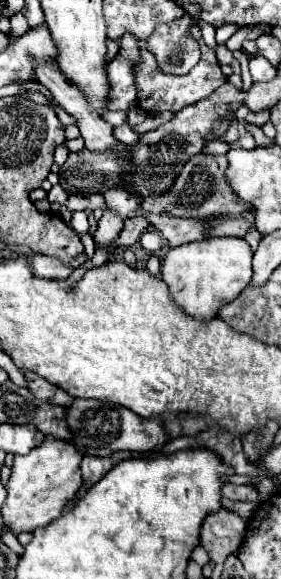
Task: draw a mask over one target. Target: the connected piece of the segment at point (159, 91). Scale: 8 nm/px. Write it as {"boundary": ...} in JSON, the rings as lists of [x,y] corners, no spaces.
{"boundary":[[[197,29],[197,35],[195,39],[199,41],[201,45],[201,61],[197,67],[191,69],[189,75],[183,75],[183,77],[177,77],[177,75],[163,75],[159,69],[157,69],[157,63],[155,63],[155,57],[145,49],[141,47],[141,61],[137,61],[135,65],[135,81],[137,81],[137,103],[139,103],[139,109],[147,111],[147,113],[163,113],[163,111],[171,111],[171,113],[177,113],[181,111],[185,105],[193,105],[205,97],[209,97],[217,87],[221,87],[223,83],[227,83],[225,75],[221,73],[221,67],[217,63],[217,57],[215,57],[215,51],[209,49],[203,39],[201,39],[201,31]]]}

